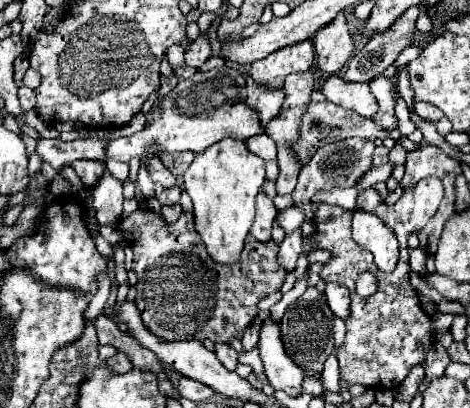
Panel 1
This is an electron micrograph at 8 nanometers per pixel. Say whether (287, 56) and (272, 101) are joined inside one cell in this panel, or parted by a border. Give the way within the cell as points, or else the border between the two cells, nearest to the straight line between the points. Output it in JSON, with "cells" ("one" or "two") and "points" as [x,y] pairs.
{"cells":"two","points":[[247,72],[254,78],[254,81],[257,81],[259,84],[267,85],[271,88],[283,88]]}

